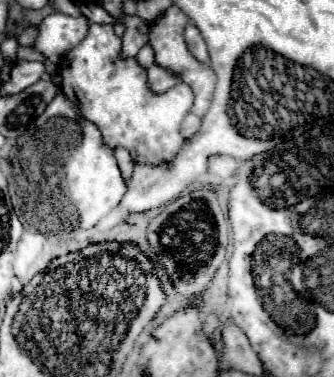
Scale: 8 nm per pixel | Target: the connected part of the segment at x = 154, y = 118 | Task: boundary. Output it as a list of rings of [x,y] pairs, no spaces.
[[[90,24],[86,38],[66,54],[66,60],[62,60],[60,76],[62,76],[60,86],[66,94],[66,98],[80,108],[80,112],[86,120],[90,120],[98,126],[98,130],[102,132],[104,144],[108,148],[112,148],[112,150],[126,148],[132,154],[136,164],[148,164],[148,166],[166,164],[166,166],[170,166],[174,162],[174,158],[178,156],[178,152],[184,144],[184,136],[180,134],[180,124],[194,104],[192,88],[184,82],[178,82],[176,86],[172,86],[166,92],[160,92],[160,94],[152,92],[148,88],[146,68],[142,68],[136,62],[136,58],[122,56],[122,38],[114,34],[112,24]]]

